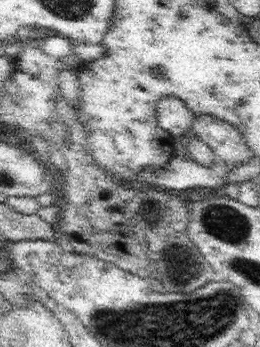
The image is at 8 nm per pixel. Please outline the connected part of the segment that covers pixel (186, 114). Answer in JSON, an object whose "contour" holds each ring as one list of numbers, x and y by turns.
{"contour":[[163,98,157,106,157,118,159,126,167,130,169,135,174,138,189,138,192,134,195,115,189,108,177,98]]}

